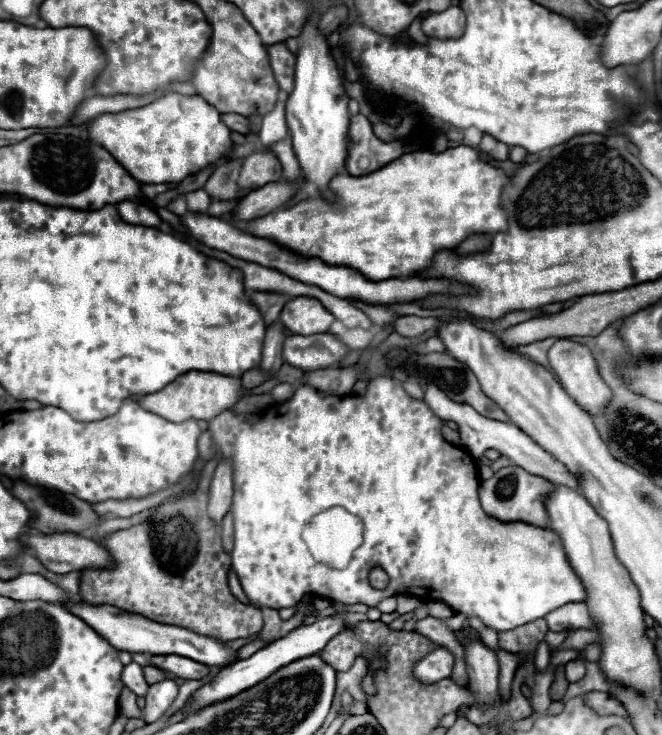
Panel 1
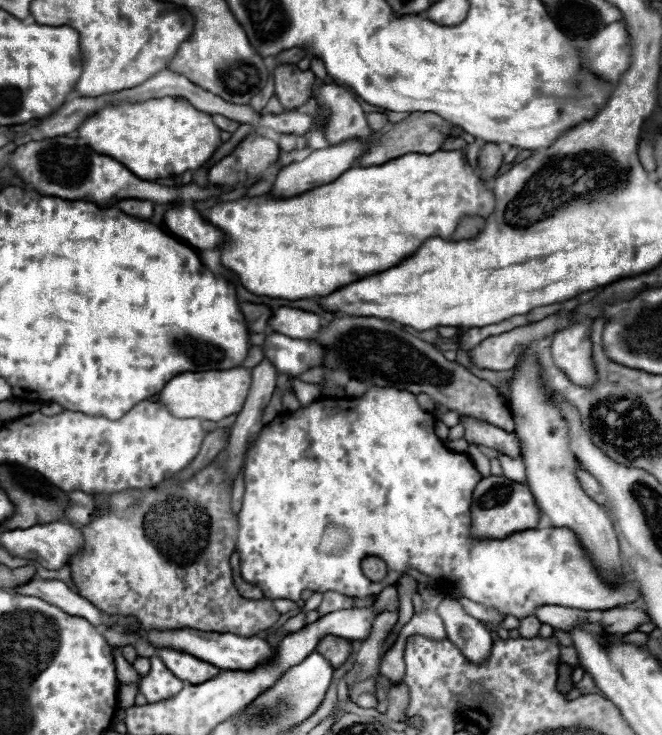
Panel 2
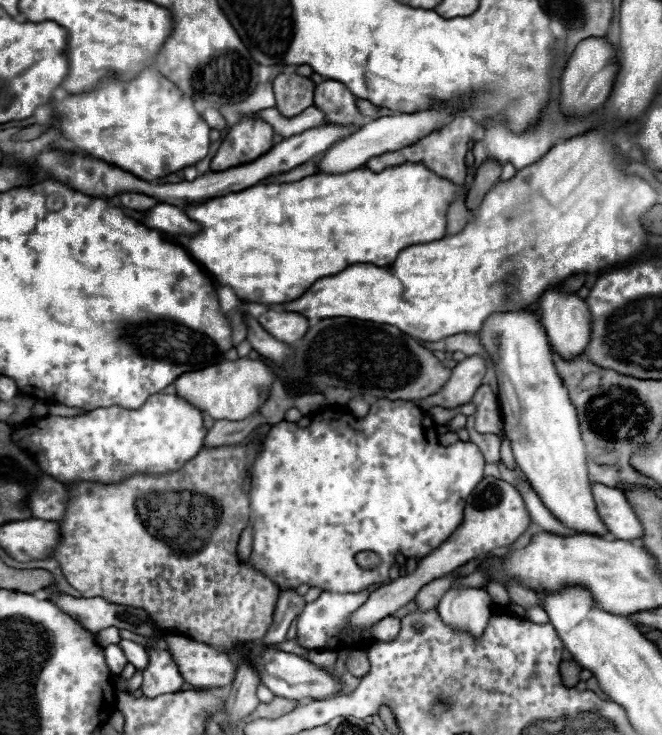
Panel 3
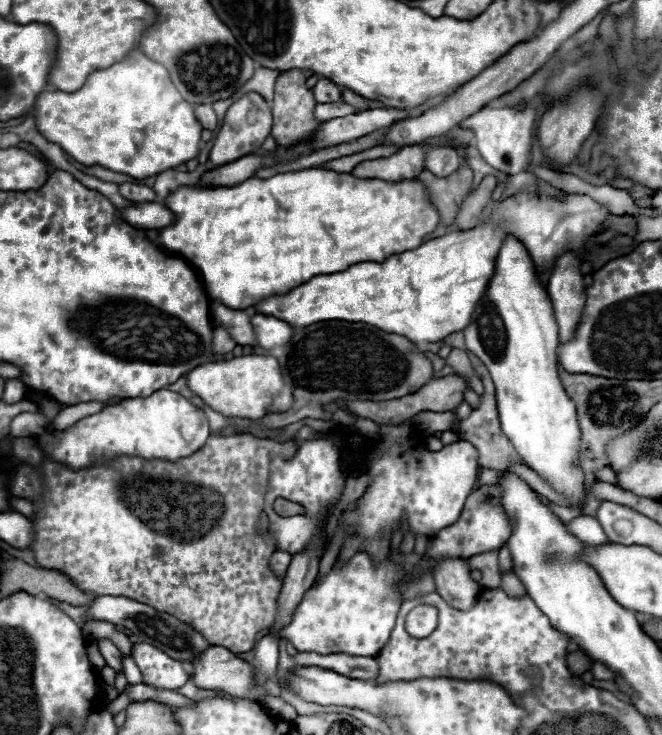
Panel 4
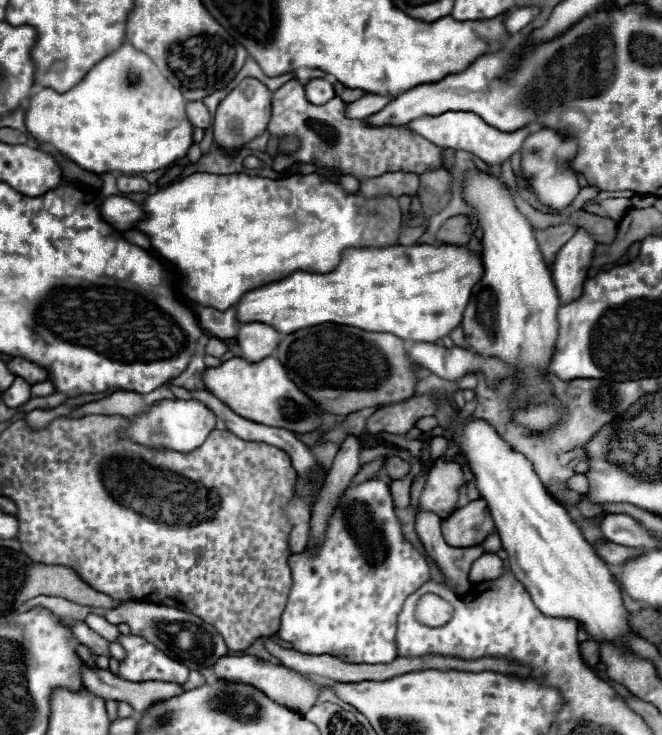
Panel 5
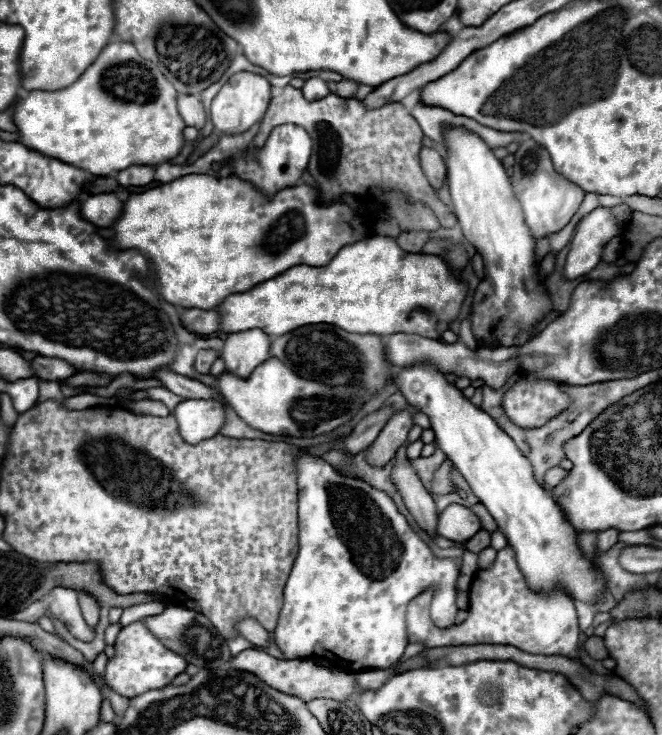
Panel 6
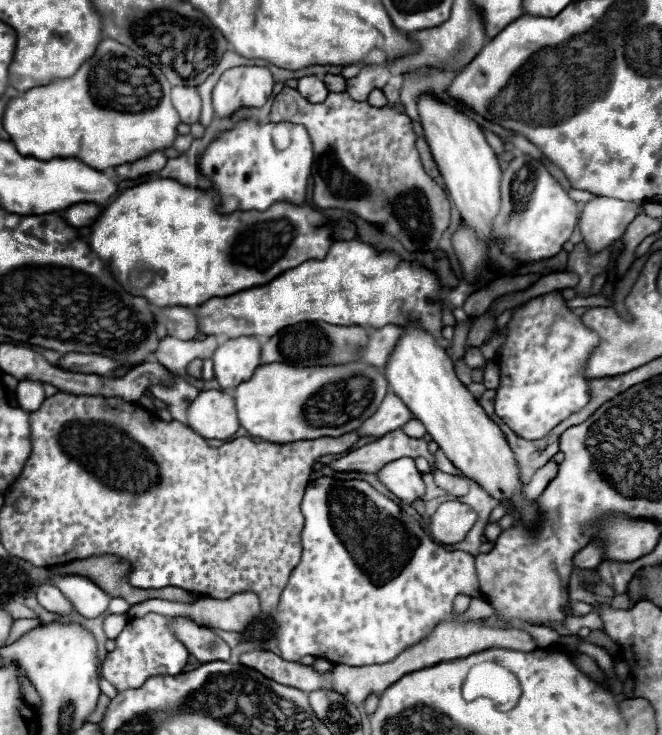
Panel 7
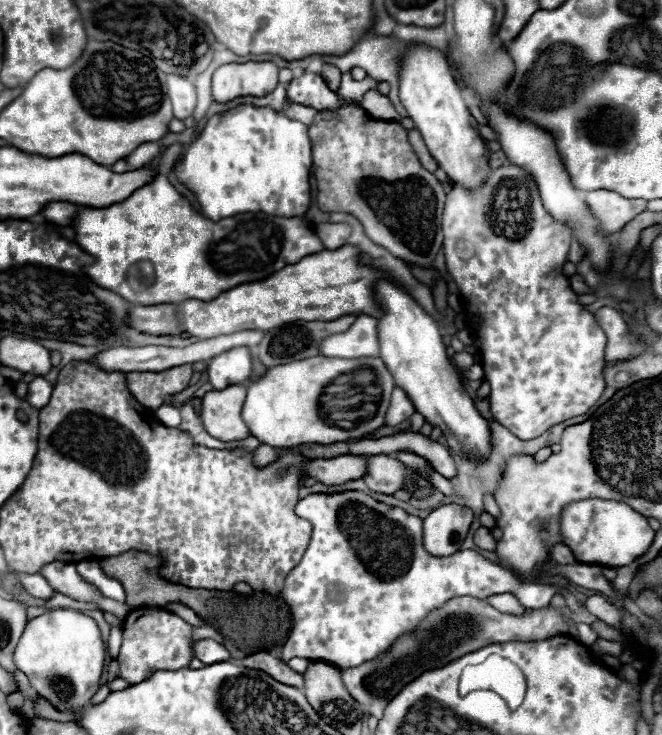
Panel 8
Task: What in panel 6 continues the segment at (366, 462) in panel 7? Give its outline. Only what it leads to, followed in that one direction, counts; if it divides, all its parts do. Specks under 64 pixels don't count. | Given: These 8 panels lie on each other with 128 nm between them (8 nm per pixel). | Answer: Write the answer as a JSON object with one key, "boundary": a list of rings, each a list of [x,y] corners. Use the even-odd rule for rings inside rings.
{"boundary":[[[404,408],[398,414],[394,414],[394,418],[390,418],[390,422],[386,422],[386,426],[382,428],[382,434],[378,434],[378,438],[374,440],[370,452],[368,452],[368,460],[374,466],[384,466],[398,450],[400,444],[406,442],[406,436],[410,432],[410,428],[414,426],[412,416],[418,412],[418,408]]]}

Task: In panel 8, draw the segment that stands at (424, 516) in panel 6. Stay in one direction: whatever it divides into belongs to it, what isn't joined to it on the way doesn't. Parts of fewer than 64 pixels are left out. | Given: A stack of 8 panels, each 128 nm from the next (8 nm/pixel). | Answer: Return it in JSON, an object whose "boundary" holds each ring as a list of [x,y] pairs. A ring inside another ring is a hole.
{"boundary":[[[378,454],[378,456],[370,458],[364,480],[366,480],[368,488],[374,492],[394,494],[404,488],[406,480],[408,480],[408,468],[396,458]]]}

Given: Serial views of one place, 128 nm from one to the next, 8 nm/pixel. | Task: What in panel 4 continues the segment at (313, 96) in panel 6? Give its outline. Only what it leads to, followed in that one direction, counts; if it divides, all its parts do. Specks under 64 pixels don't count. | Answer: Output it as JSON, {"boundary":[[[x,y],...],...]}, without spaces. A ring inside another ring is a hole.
{"boundary":[[[328,78],[318,80],[318,84],[312,88],[314,92],[314,100],[318,104],[326,104],[326,102],[342,102],[342,88],[338,84],[334,84]]]}

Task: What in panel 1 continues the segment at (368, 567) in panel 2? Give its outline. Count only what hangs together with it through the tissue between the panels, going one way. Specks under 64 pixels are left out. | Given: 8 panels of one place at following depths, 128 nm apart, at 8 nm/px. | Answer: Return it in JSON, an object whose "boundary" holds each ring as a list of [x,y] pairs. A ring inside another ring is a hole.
{"boundary":[[[372,568],[372,570],[370,570],[370,584],[372,584],[374,588],[378,588],[378,590],[384,590],[384,588],[388,586],[388,576],[386,576],[386,572],[384,572],[382,568]]]}

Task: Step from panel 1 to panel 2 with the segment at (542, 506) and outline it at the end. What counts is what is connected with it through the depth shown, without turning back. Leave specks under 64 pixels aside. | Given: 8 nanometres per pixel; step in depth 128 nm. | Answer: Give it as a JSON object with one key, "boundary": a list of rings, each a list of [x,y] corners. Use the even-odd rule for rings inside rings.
{"boundary":[[[506,476],[482,478],[474,490],[472,502],[472,532],[482,538],[506,538],[508,534],[536,528],[540,522],[540,508],[528,488],[528,484],[514,482]]]}

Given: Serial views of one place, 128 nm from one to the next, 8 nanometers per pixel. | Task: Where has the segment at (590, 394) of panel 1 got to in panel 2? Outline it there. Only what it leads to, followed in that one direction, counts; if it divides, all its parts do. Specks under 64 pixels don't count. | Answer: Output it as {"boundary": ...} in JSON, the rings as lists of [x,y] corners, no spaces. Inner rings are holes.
{"boundary":[[[572,324],[566,330],[558,332],[552,338],[550,352],[554,364],[576,386],[594,386],[594,382],[598,382],[592,360],[592,342],[588,338],[586,324]]]}

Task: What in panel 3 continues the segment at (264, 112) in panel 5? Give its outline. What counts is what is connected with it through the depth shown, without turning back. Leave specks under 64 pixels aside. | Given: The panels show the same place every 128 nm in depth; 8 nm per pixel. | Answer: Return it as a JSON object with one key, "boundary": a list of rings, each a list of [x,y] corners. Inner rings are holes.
{"boundary":[[[248,118],[238,122],[222,140],[216,156],[210,162],[210,170],[222,172],[246,162],[254,162],[274,146],[272,136],[272,126],[262,120]]]}

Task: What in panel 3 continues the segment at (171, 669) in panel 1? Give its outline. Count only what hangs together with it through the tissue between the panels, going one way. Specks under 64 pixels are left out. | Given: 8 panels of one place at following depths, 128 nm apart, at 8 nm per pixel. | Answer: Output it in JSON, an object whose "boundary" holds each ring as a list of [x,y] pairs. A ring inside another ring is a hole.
{"boundary":[[[168,636],[164,648],[172,654],[182,678],[196,688],[230,686],[234,680],[236,666],[222,650],[186,636]]]}

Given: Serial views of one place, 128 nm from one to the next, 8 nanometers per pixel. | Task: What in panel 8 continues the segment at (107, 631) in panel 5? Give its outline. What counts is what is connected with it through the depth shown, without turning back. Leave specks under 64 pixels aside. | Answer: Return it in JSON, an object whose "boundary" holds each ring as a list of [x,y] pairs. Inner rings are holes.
{"boundary":[[[52,562],[40,568],[40,574],[50,582],[50,586],[54,586],[56,592],[70,596],[78,602],[94,602],[98,604],[100,610],[104,612],[112,612],[120,618],[124,618],[130,608],[126,604],[114,602],[110,598],[106,598],[94,584],[86,582],[78,572],[74,564],[66,564],[66,562]]]}

